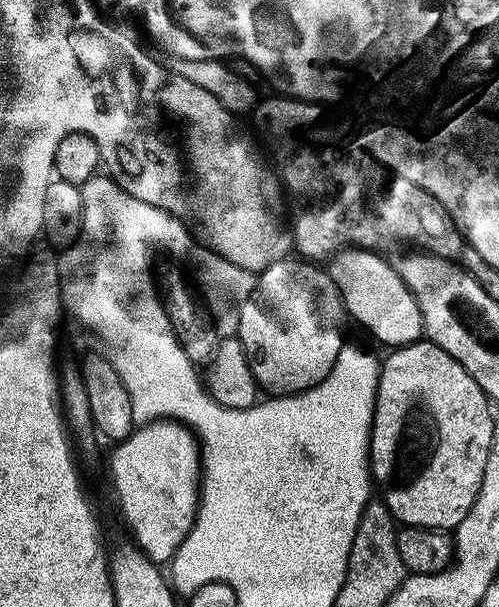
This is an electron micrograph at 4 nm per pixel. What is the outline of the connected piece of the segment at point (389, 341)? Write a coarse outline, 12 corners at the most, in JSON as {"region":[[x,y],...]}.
{"region":[[345,250],[330,275],[388,350],[425,339],[422,310],[383,255]]}

